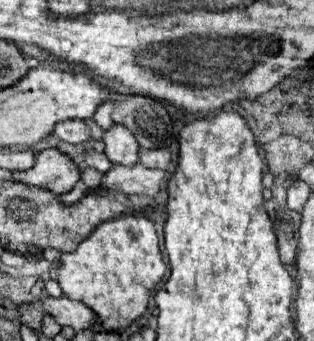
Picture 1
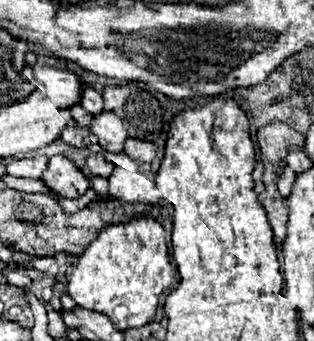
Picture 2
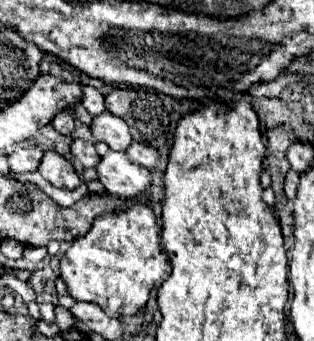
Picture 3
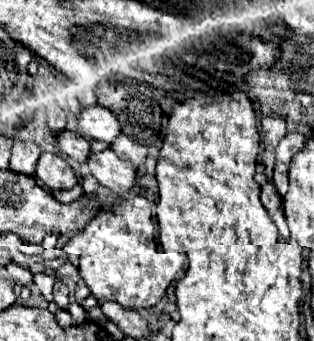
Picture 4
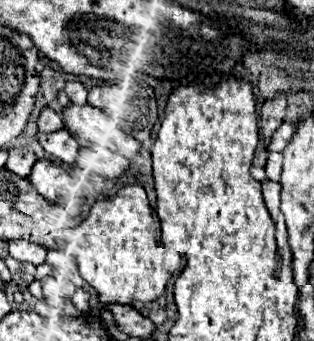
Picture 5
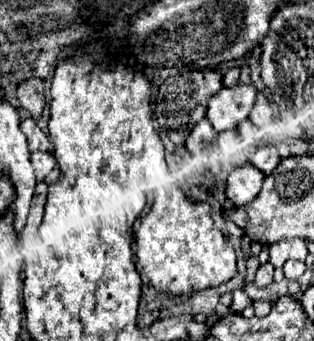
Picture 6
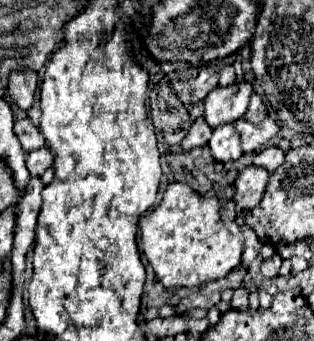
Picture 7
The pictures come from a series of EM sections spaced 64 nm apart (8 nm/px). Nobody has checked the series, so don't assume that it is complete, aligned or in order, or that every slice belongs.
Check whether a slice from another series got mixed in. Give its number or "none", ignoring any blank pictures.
none

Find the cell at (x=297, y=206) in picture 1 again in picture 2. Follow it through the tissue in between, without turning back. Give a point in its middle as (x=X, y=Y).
(x=285, y=184)

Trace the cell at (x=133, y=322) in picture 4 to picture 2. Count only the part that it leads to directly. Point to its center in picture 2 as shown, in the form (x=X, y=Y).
(x=93, y=325)

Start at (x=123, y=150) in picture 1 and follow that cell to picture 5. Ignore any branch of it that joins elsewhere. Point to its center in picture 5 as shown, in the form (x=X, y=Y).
(x=86, y=123)

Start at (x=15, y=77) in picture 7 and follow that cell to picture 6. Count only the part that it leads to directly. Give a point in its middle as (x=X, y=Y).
(x=30, y=95)

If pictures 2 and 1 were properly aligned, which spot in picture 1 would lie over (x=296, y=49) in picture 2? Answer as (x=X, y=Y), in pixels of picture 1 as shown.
(x=305, y=56)

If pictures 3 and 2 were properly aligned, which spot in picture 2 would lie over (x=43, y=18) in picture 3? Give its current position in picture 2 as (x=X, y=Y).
(x=34, y=11)

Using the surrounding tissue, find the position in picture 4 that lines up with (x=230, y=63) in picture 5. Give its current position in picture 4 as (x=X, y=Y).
(x=233, y=68)

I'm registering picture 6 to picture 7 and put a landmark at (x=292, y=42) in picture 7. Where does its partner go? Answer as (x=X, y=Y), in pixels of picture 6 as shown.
(x=298, y=39)

